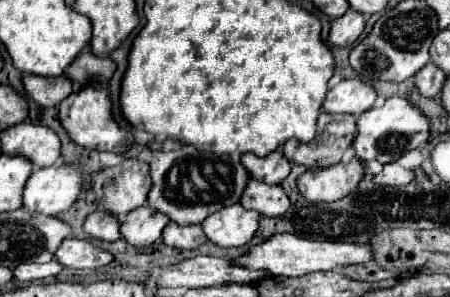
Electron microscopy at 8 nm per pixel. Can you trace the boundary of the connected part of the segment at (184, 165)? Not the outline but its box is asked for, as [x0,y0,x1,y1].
[148,145,250,225]

